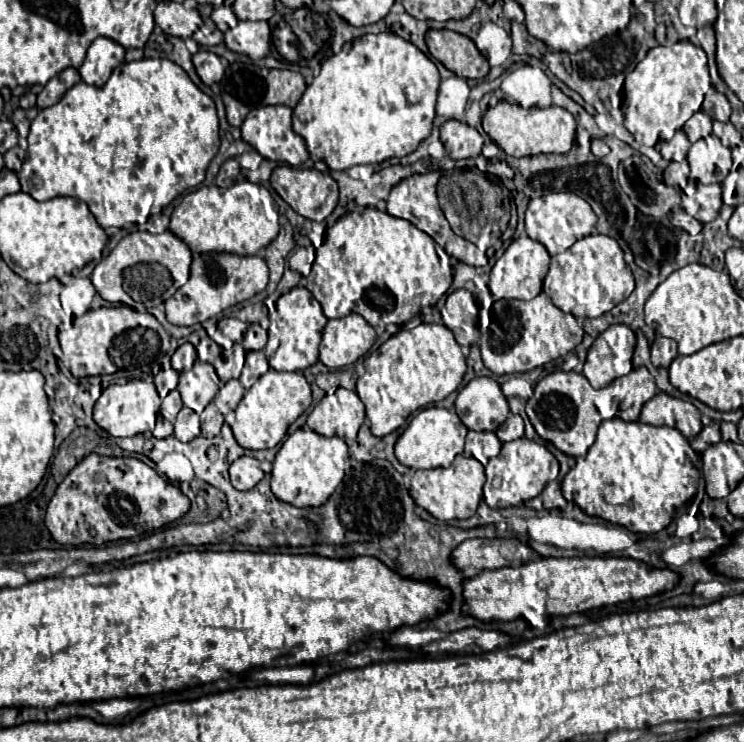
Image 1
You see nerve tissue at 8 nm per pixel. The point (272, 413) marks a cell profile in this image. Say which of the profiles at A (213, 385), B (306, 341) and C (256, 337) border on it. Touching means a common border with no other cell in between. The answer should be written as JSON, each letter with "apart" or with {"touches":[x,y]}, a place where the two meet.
{"A":"apart","B":{"touches":[286,371]},"C":"apart"}

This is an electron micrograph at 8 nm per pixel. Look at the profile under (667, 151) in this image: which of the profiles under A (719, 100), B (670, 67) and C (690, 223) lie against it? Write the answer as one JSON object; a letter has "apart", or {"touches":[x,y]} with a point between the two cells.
{"A":"apart","B":{"touches":[669,139]},"C":"apart"}

